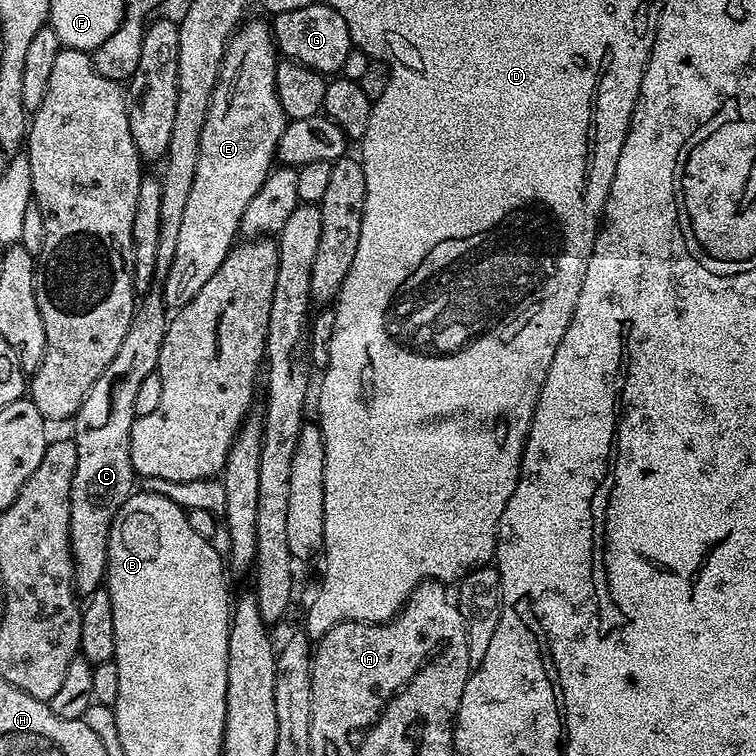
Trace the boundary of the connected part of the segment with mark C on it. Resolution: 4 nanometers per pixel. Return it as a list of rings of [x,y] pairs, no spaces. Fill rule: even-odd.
[[[149,291],[136,305],[130,330],[126,330],[118,354],[98,374],[98,382],[90,386],[90,394],[86,394],[74,417],[76,469],[70,486],[70,546],[76,591],[84,598],[105,583],[112,523],[134,491],[130,462],[130,430],[137,418],[134,402],[146,374],[159,369],[169,319],[163,295]]]

